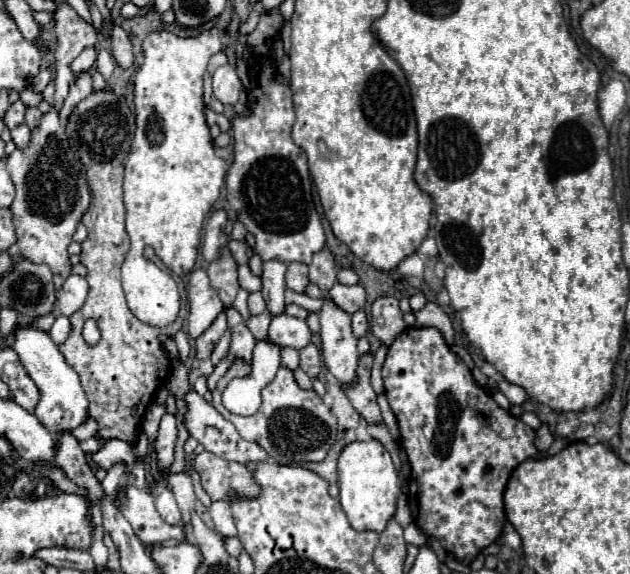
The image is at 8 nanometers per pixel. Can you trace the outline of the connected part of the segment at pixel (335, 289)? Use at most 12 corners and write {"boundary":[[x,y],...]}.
{"boundary":[[335,283],[327,295],[345,313],[365,305],[361,285]]}

